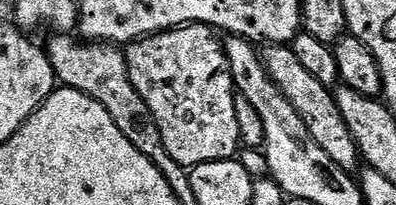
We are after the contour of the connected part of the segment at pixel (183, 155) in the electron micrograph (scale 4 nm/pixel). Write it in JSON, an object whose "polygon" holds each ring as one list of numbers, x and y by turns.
{"polygon":[[191,23,184,27,174,27,171,31,161,31,158,35,137,39,124,51,128,77,151,110,159,127,160,137,163,138,164,149,172,160,187,169,204,165,208,161,235,158,240,151,242,138,240,125,236,125,234,82,223,40,218,40,217,37,219,38,211,28,200,23]]}

